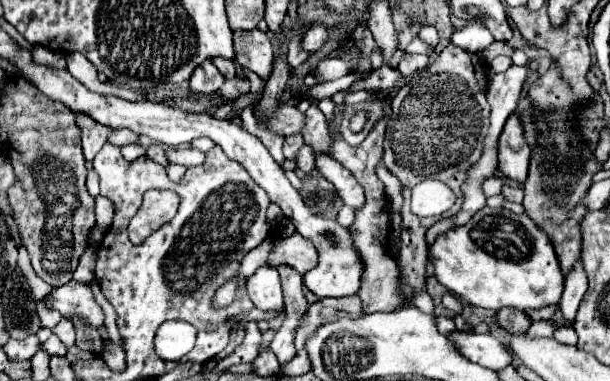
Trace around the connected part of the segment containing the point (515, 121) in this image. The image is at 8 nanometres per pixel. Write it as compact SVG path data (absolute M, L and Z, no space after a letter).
M512 113L506 121L506 127L502 129L502 135L498 139L498 161L500 171L518 183L526 181L528 165L530 165L530 145L524 137L524 123L520 113Z

